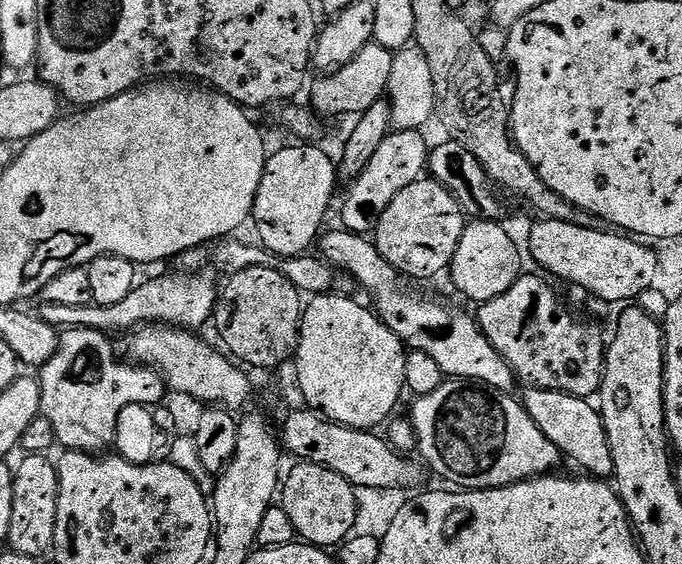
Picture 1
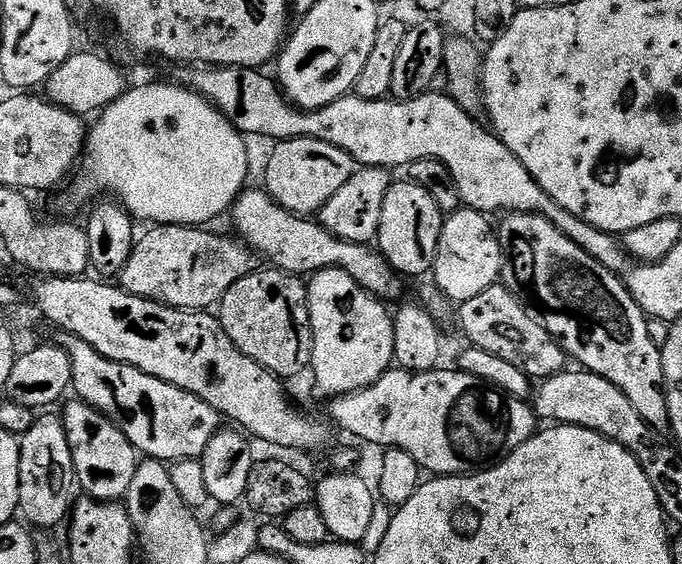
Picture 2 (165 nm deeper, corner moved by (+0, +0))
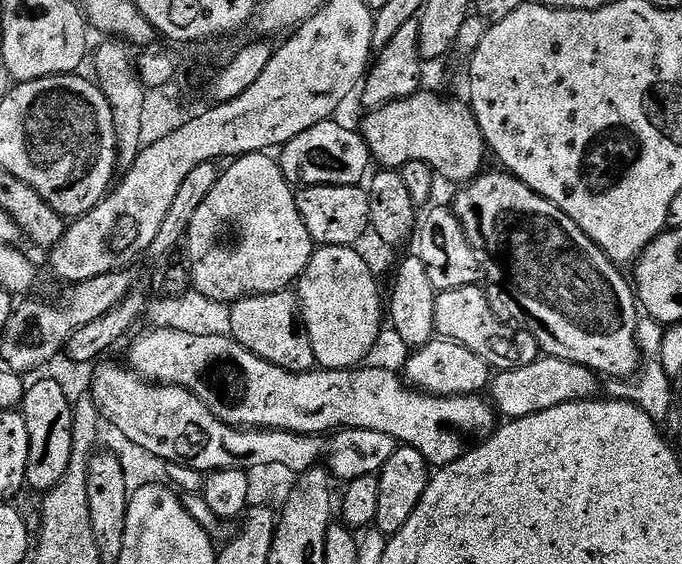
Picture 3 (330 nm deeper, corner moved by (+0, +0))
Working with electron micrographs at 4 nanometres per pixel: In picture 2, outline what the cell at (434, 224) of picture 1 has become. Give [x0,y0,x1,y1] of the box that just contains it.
[378,182,446,276]

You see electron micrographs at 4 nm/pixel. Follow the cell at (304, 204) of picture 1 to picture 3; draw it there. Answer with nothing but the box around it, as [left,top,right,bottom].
[278,119,370,186]

